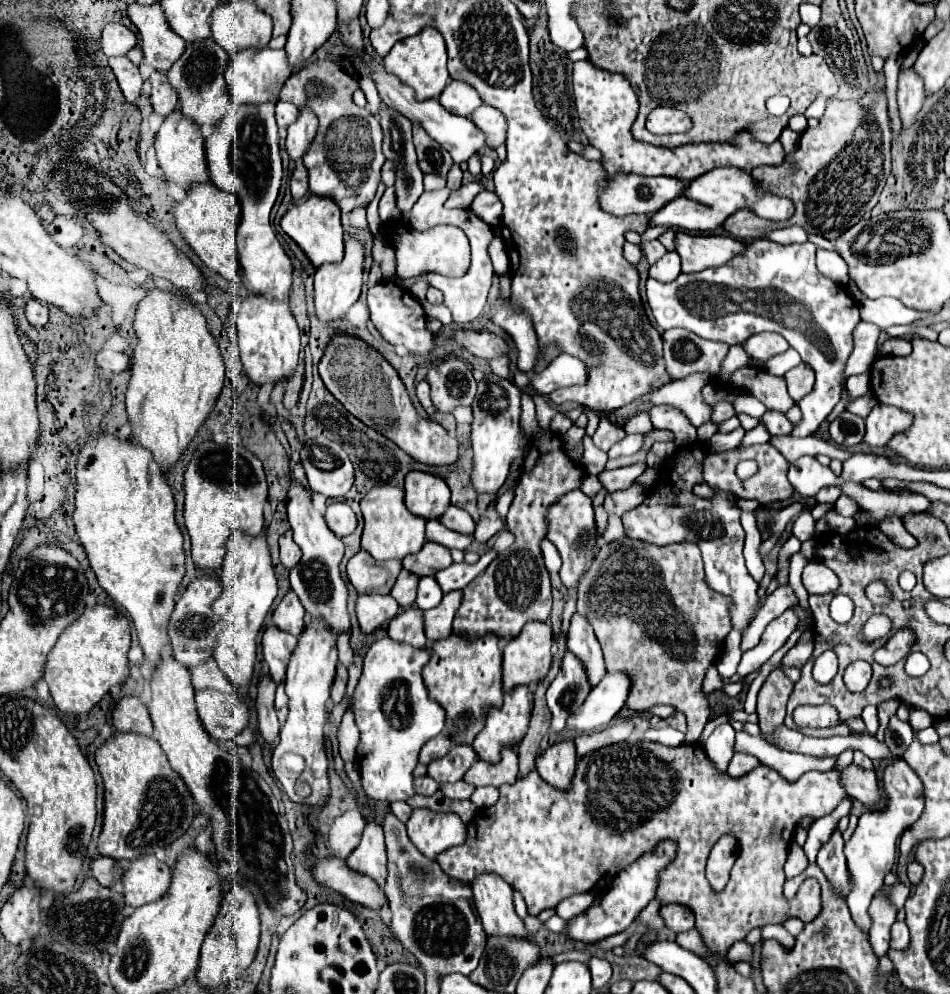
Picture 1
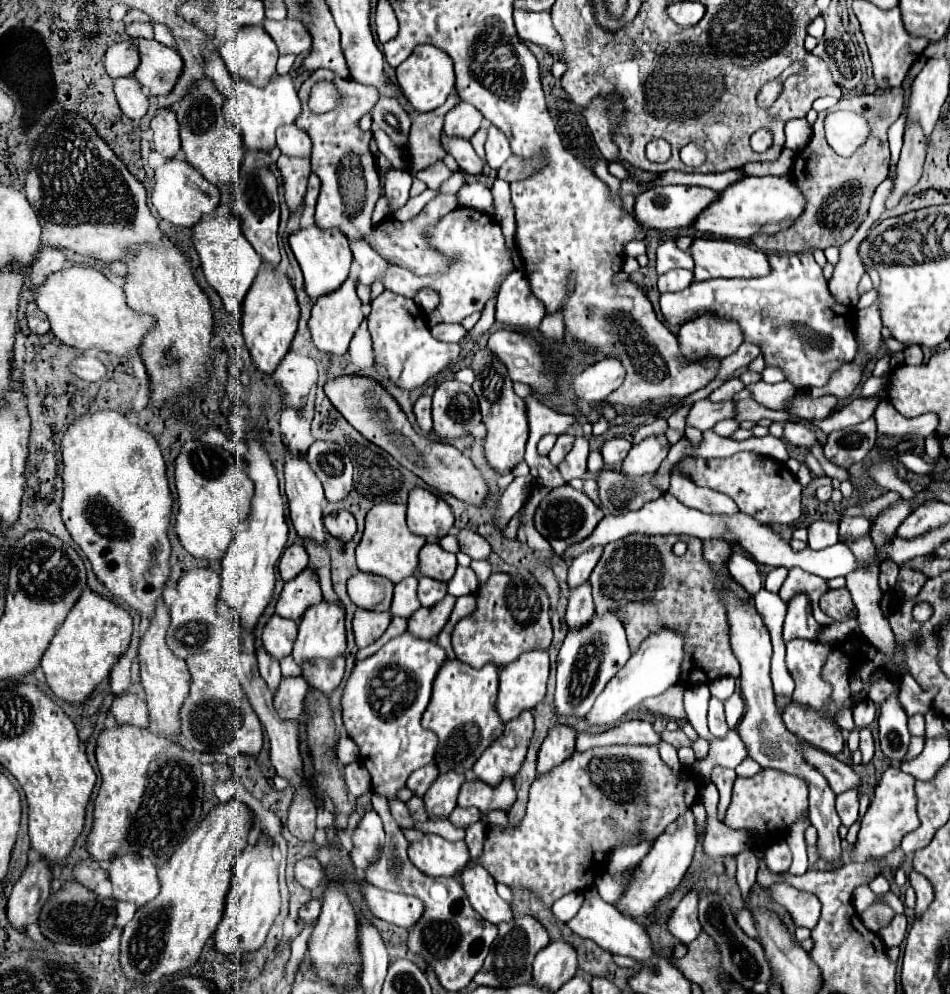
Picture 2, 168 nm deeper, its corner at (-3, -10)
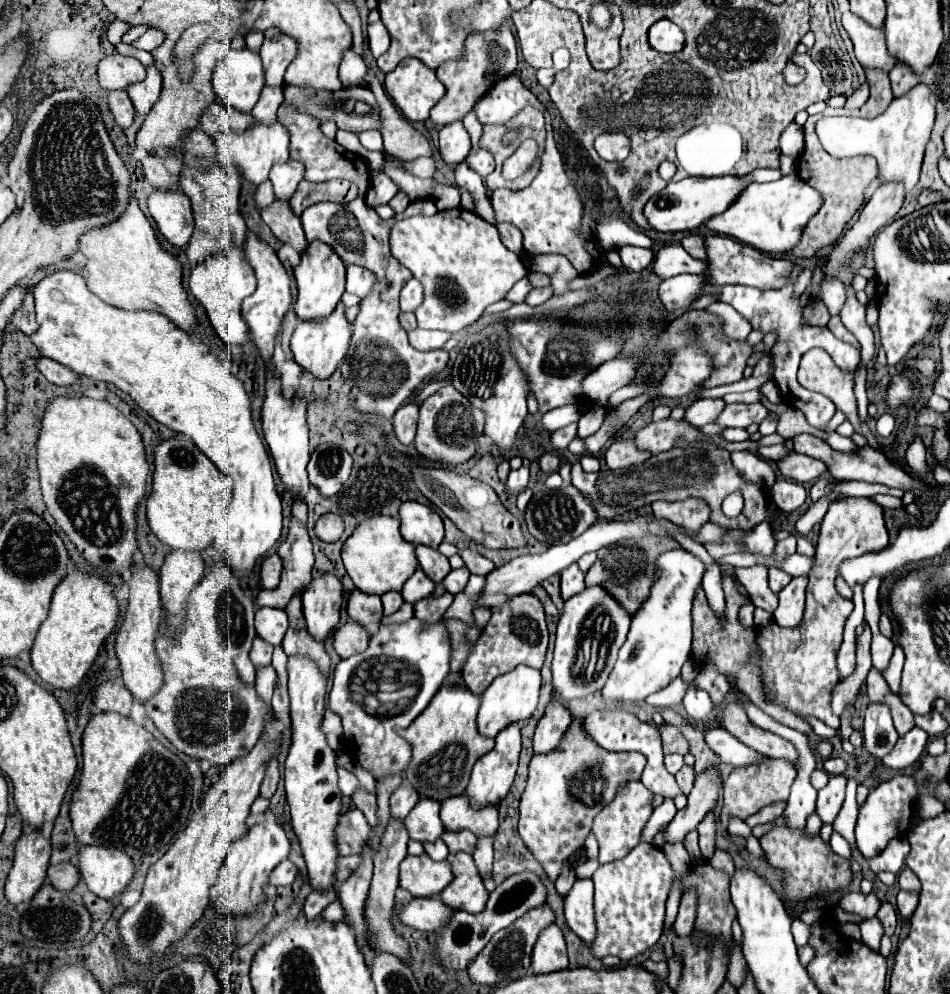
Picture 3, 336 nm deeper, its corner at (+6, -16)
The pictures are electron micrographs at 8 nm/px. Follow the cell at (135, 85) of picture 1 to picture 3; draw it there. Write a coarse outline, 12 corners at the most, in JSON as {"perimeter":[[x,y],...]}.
{"perimeter":[[126,90],[108,92],[110,112],[120,128],[132,124],[136,110]]}

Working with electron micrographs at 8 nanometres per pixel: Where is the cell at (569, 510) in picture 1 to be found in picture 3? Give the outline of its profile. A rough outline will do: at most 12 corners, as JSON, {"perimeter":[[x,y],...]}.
{"perimeter":[[576,488],[542,490],[526,506],[528,532],[548,546],[598,518]]}

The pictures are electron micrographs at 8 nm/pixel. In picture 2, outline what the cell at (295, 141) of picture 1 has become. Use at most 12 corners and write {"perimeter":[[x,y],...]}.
{"perimeter":[[279,156],[285,202],[293,214],[307,188],[305,158]]}

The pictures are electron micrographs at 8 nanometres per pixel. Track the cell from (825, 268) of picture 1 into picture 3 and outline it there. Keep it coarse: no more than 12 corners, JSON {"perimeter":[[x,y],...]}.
{"perimeter":[[822,280],[816,292],[836,316],[844,304],[844,284]]}

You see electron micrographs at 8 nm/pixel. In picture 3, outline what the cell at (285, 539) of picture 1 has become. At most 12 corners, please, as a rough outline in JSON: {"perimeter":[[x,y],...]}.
{"perimeter":[[278,554],[264,558],[260,566],[262,588],[276,588],[284,562]]}

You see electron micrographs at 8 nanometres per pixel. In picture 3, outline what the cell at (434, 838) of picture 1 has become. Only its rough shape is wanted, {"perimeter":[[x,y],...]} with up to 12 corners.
{"perimeter":[[406,856],[400,886],[412,896],[438,896],[452,880],[448,862]]}

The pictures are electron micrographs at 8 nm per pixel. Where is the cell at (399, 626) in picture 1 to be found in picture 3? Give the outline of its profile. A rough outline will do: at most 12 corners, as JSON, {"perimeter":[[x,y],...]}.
{"perimeter":[[436,584],[436,592],[414,604],[414,616],[440,622],[454,596]]}

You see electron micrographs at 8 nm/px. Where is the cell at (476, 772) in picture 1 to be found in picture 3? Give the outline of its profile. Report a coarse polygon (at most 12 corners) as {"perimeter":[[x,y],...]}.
{"perimeter":[[466,794],[442,802],[446,830],[492,836],[498,808],[470,806]]}

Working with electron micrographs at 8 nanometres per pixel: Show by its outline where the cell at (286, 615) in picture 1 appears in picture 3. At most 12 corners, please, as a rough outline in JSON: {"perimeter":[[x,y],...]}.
{"perimeter":[[292,518],[278,548],[282,580],[258,606],[284,610],[312,582],[312,542]]}

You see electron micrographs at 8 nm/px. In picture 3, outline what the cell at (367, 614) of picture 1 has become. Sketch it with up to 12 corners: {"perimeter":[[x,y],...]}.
{"perimeter":[[346,622],[334,632],[340,658],[364,652],[370,630]]}

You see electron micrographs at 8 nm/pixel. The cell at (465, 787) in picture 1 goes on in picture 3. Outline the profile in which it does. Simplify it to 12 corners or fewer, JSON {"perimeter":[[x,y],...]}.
{"perimeter":[[468,830],[444,832],[442,840],[450,852],[476,848],[476,836]]}

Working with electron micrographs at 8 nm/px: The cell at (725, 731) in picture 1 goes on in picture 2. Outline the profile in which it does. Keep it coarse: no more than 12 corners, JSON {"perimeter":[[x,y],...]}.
{"perimeter":[[709,700],[707,724],[713,736],[723,738],[729,728],[723,702]]}

